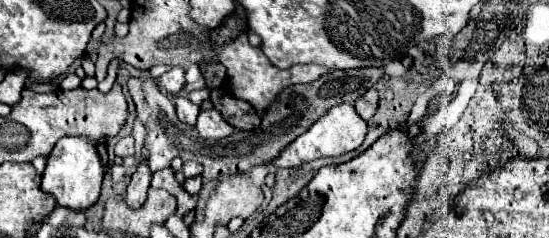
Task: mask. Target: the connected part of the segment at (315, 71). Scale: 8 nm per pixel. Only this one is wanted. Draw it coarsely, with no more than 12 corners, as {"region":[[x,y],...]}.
{"region":[[248,31],[216,49],[232,97],[264,113],[282,89],[316,81],[322,65],[276,69]]}

